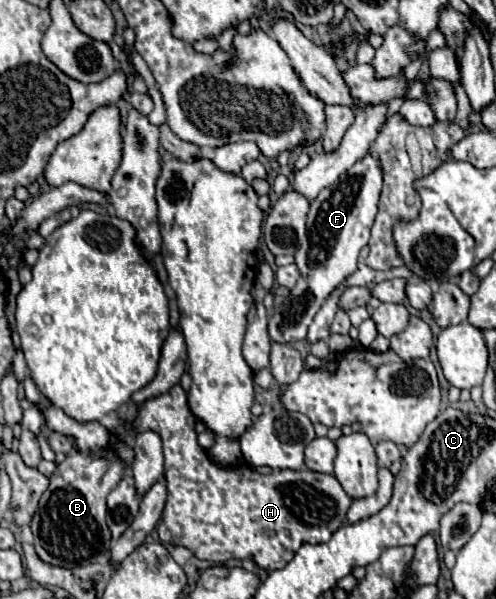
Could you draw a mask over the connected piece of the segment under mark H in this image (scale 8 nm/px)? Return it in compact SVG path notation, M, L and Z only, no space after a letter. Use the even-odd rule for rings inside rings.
M177 384L169 392L149 398L139 404L137 416L133 420L135 432L157 432L163 442L165 452L165 480L167 480L167 500L157 526L159 540L163 544L185 546L197 558L209 562L227 562L231 558L245 560L251 558L263 570L283 568L291 556L299 550L299 544L319 544L331 538L331 532L345 524L345 514L351 506L351 498L339 488L339 482L331 474L301 470L273 470L271 474L259 474L253 466L239 460L233 466L221 466L211 460L211 456L197 444L195 414L187 404L185 390Z

